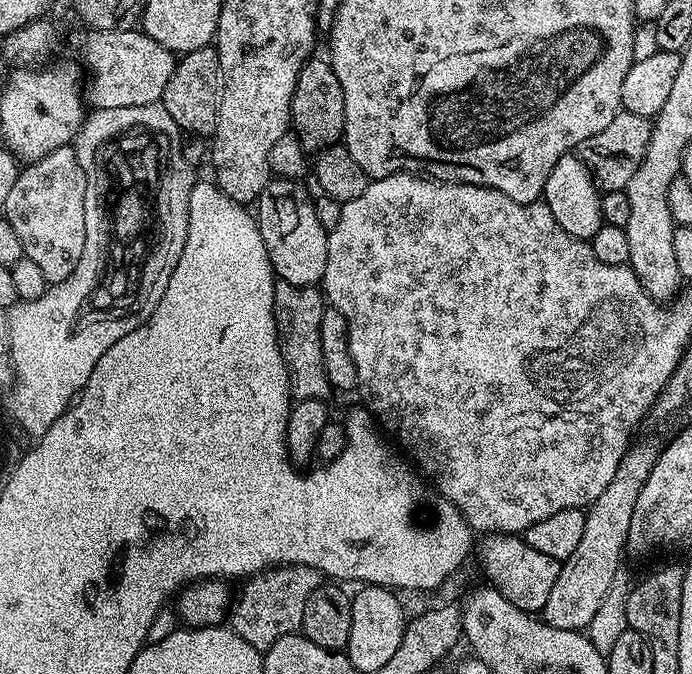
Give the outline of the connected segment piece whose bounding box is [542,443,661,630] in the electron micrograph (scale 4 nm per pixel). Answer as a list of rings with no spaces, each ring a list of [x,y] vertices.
[[[633,443],[629,447],[610,486],[606,486],[606,490],[602,490],[602,494],[598,494],[598,498],[587,509],[586,530],[582,534],[582,542],[578,542],[574,554],[570,554],[570,558],[561,563],[554,590],[550,590],[550,598],[546,598],[546,606],[542,613],[544,623],[558,630],[587,629],[607,591],[618,580],[616,571],[620,568],[620,555],[628,544],[630,518],[634,514],[634,506],[660,454],[661,449],[652,444]]]

